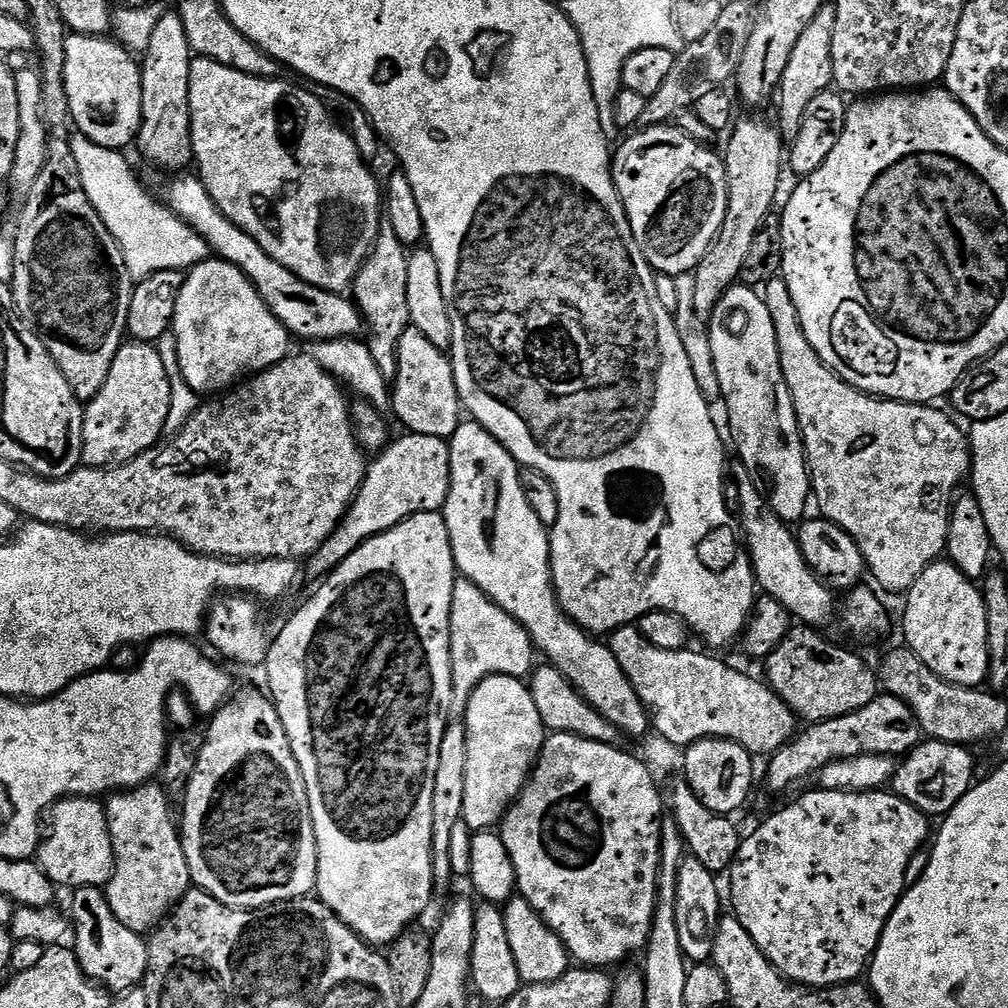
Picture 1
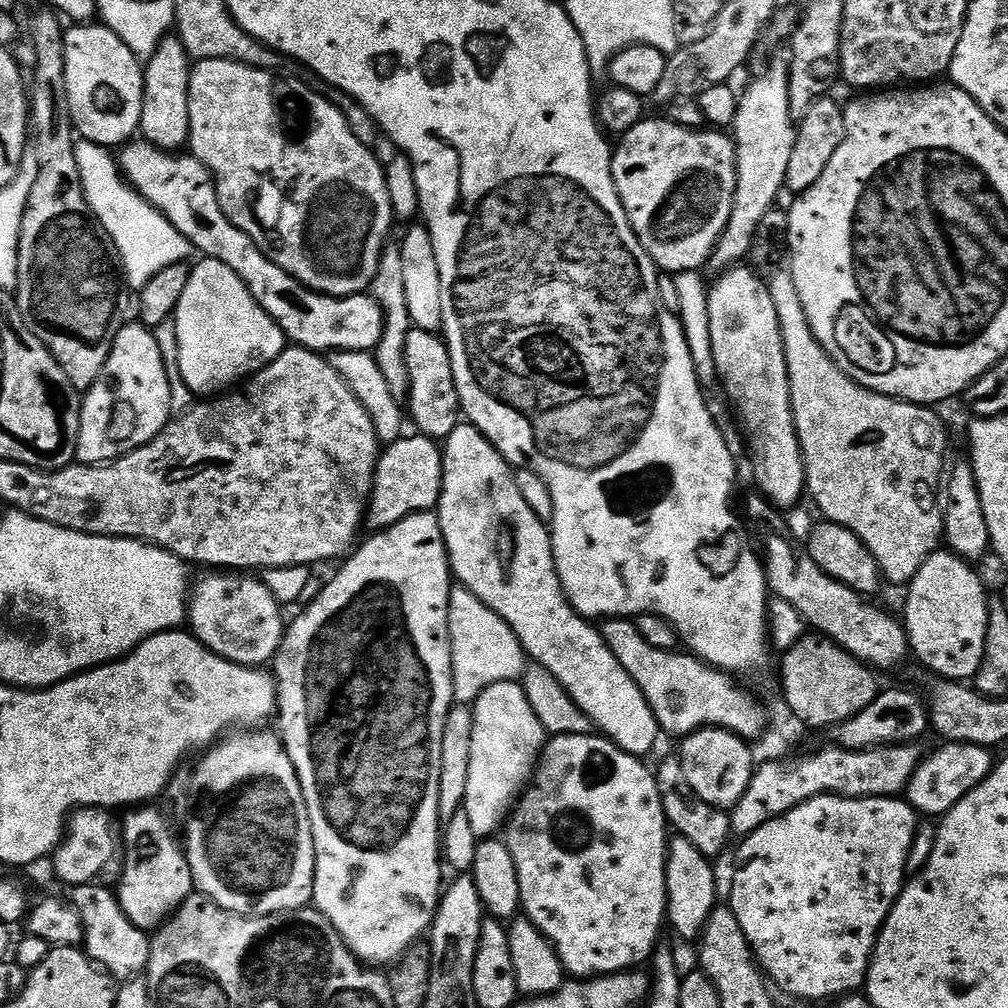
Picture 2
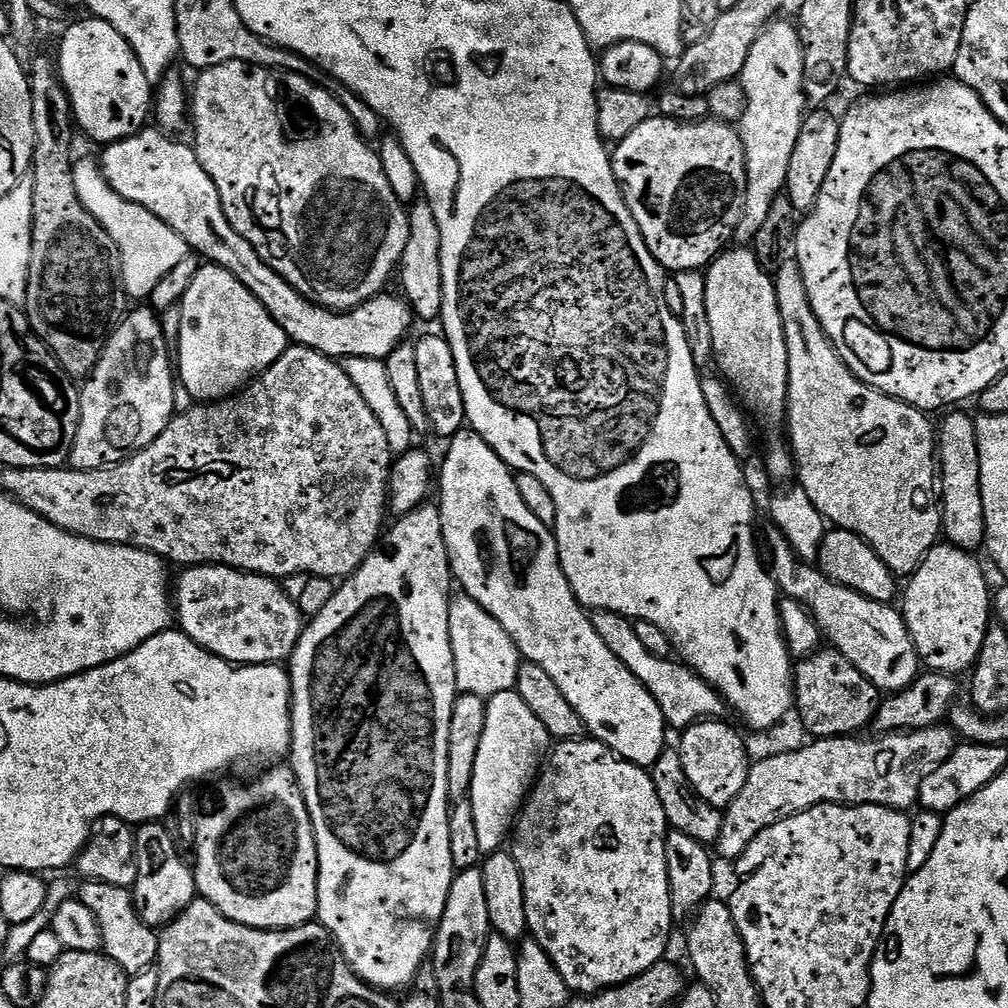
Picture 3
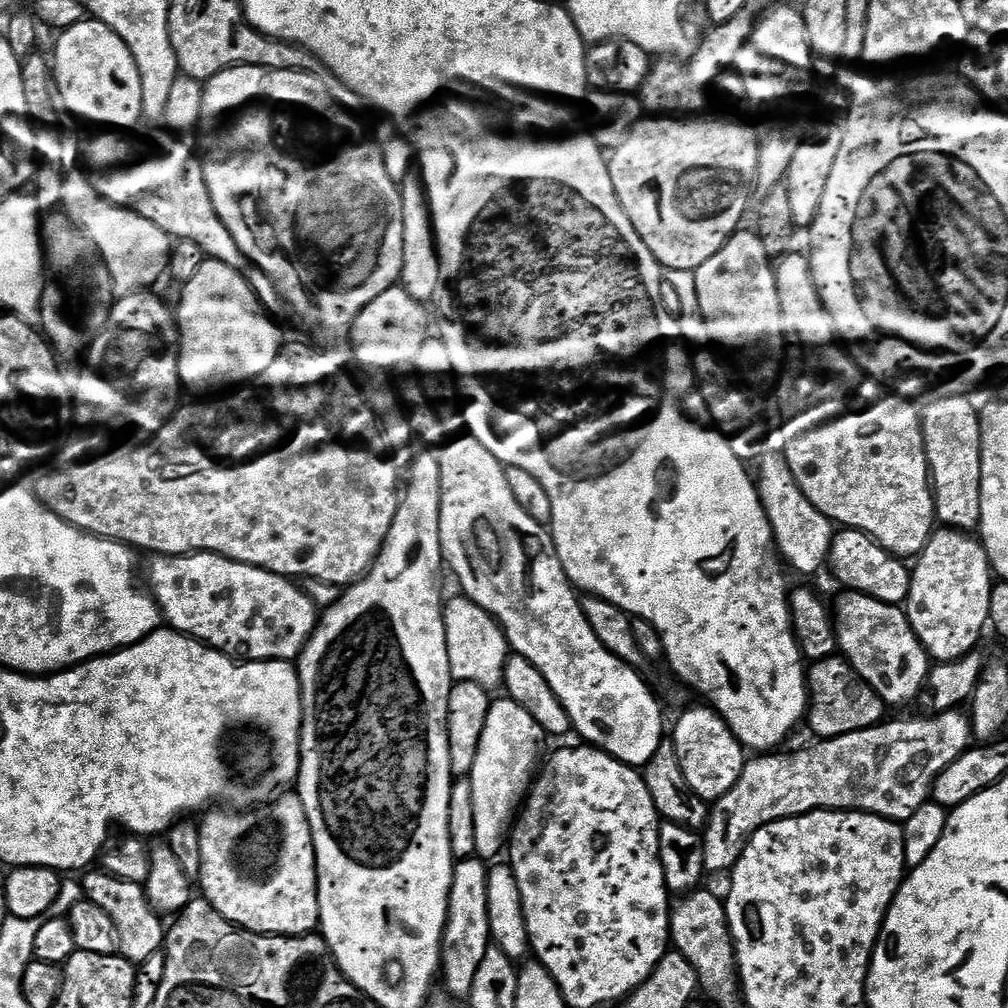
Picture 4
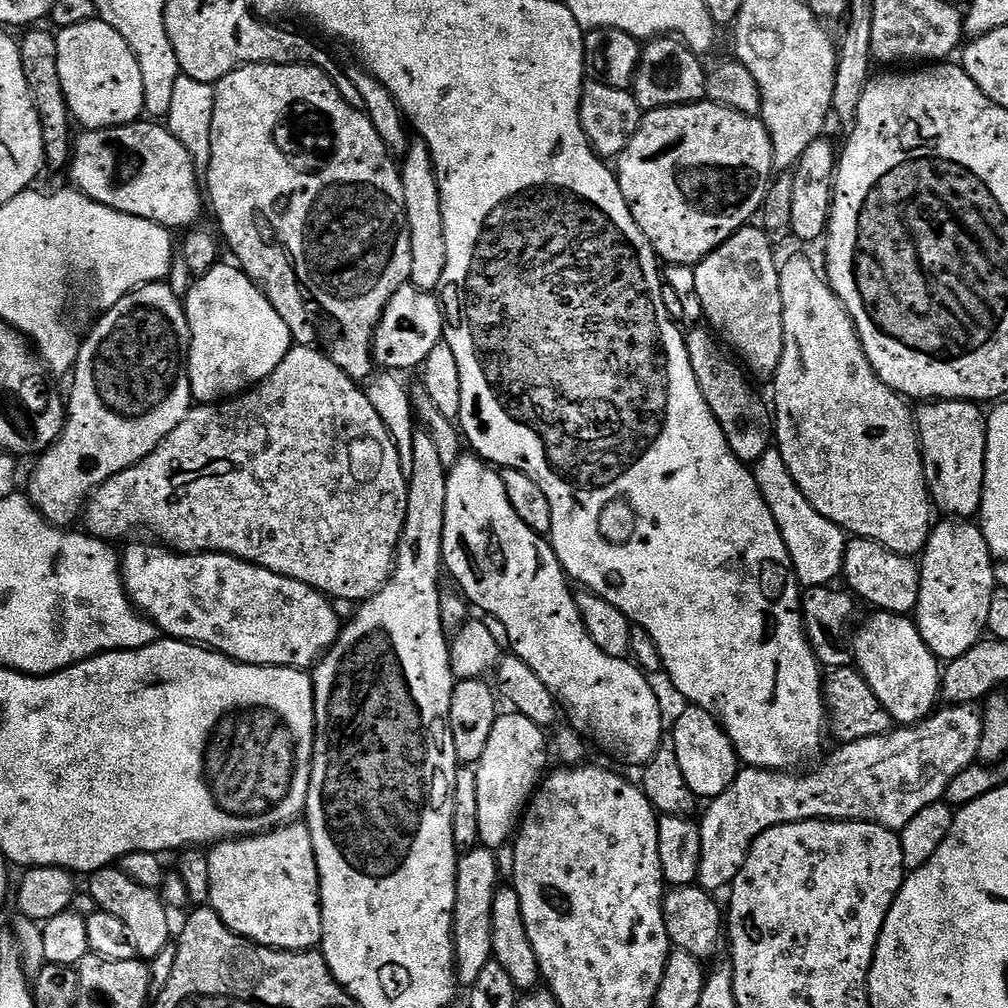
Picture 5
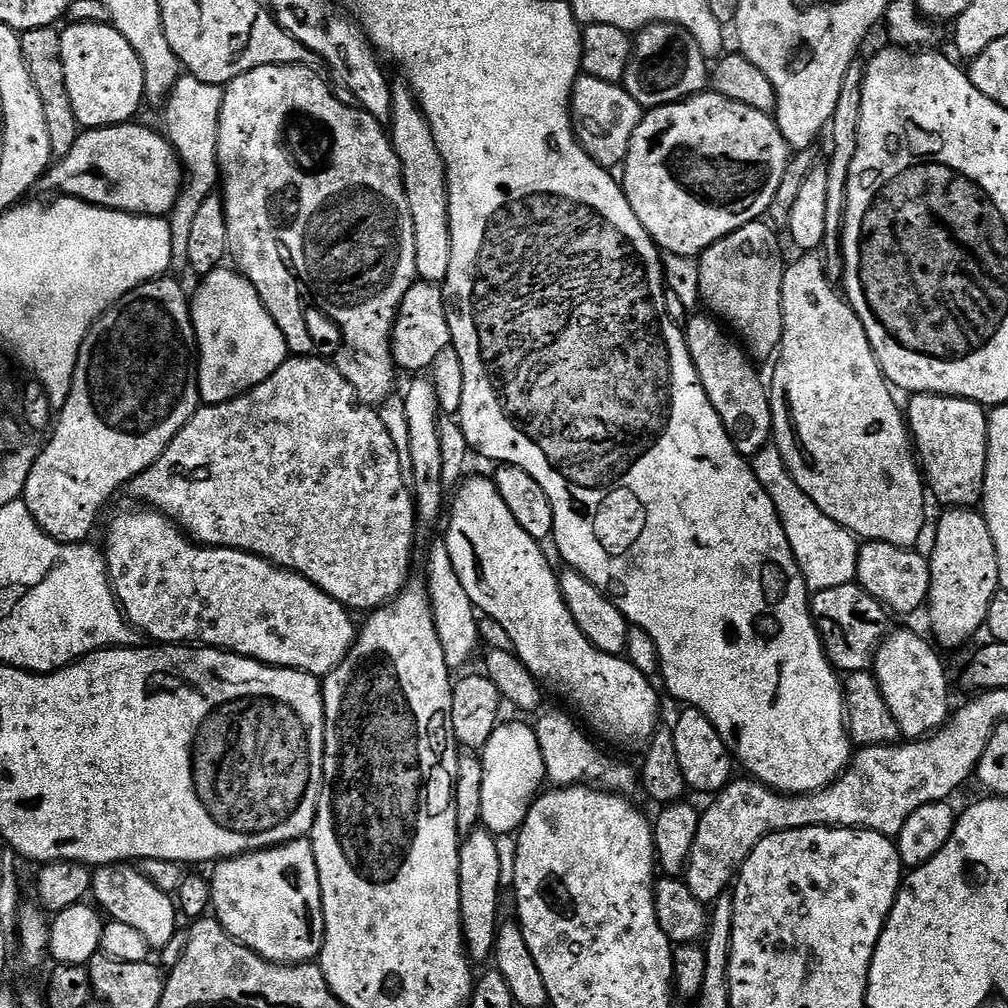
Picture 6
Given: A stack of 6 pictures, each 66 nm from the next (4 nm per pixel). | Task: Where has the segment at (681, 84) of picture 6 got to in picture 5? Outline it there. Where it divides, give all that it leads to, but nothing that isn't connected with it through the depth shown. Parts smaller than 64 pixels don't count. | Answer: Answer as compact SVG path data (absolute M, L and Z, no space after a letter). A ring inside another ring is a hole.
M675 35L657 36L643 45L640 54L640 65L636 78L632 81L631 93L635 96L642 110L653 108L673 108L679 104L699 104L706 97L706 68L700 65L701 57L688 49L688 45Z

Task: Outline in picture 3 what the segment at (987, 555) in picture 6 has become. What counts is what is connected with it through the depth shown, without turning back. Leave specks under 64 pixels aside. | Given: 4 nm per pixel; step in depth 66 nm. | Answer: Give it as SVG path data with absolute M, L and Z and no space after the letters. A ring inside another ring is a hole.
M947 542L937 543L924 556L924 561L916 567L907 581L908 589L903 589L904 608L902 615L912 635L914 646L918 650L921 661L933 672L945 674L967 673L975 665L978 654L982 650L982 642L986 638L986 630L990 623L990 588L988 580L980 569L977 557L964 552Z

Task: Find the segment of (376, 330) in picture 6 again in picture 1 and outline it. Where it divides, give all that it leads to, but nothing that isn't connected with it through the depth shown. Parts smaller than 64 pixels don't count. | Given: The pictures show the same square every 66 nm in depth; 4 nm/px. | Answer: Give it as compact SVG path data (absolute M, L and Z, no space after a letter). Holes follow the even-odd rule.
M196 58L190 66L190 118L194 164L200 167L199 178L221 214L250 234L274 262L286 266L302 282L327 292L351 289L364 259L376 245L382 188L376 185L352 133L338 123L327 103L304 88L287 84L284 78L247 76L213 60ZM280 103L292 108L281 120ZM280 124L300 144L293 148L284 144Z

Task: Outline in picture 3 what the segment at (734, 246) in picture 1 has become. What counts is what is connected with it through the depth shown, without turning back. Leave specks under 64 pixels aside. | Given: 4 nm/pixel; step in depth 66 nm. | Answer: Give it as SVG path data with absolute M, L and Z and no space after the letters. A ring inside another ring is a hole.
M784 18L773 20L760 33L754 46L750 46L746 66L738 79L746 94L746 110L738 125L746 162L746 198L734 240L737 245L748 246L755 241L758 229L766 223L770 206L774 206L776 199L785 191L790 154L794 154L806 115L804 48L800 44L797 25L787 24Z

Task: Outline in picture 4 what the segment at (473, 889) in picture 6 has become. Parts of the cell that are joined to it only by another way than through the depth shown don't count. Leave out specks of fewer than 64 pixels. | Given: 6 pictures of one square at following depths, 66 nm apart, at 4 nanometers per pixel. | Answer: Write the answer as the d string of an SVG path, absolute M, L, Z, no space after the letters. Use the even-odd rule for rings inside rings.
M479 858L459 861L452 869L452 889L448 899L448 924L440 944L440 972L442 984L449 996L467 998L474 986L474 973L478 970L486 950L490 947L490 918L486 910L486 886L489 865Z

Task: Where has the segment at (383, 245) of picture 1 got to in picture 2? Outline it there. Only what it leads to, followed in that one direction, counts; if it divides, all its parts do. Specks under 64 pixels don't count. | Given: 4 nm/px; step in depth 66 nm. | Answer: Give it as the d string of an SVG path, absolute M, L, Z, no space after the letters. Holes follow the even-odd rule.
M399 247L385 248L378 266L378 274L374 274L370 295L384 315L382 338L374 349L378 370L382 370L390 386L390 395L394 397L394 402L404 406L408 403L410 390L410 372L406 370L406 338L412 333L414 325L410 318L410 310L406 310L406 285L404 275L402 275L402 254Z

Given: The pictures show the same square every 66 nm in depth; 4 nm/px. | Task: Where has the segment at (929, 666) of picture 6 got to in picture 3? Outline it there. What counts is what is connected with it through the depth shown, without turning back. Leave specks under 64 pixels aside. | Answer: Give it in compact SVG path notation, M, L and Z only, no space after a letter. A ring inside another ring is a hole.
M776 538L776 541L772 544L772 564L770 560L770 568L771 571L774 573L774 579L776 582L776 587L779 589L781 593L783 593L784 596L789 596L790 598L794 598L798 601L798 603L804 605L805 608L807 608L809 614L813 616L813 618L818 622L818 626L820 627L823 639L825 641L828 640L833 649L835 651L841 652L844 657L849 660L849 662L855 666L857 670L859 670L860 673L864 677L869 680L872 685L874 685L875 688L879 688L881 693L884 694L895 694L898 692L904 691L905 688L909 688L909 686L912 685L913 682L915 682L916 677L921 675L922 672L922 661L920 659L920 655L918 654L918 650L914 646L914 642L912 641L912 635L910 634L910 630L906 626L906 622L904 621L903 615L899 611L895 612L895 607L893 607L892 604L883 604L882 602L874 602L871 600L869 596L863 596L862 594L858 594L854 590L850 590L849 588L843 588L841 584L836 584L834 581L828 579L827 576L824 575L823 572L820 571L819 567L816 566L809 566L805 561L801 560L799 556L797 556L796 551L788 545L787 540L783 538Z

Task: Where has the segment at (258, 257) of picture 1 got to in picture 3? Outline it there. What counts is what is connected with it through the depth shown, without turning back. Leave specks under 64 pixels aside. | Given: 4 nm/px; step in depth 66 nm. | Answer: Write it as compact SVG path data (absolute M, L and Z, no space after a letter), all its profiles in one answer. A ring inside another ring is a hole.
M145 127L125 140L115 140L101 151L104 153L98 156L98 163L104 180L122 198L150 210L150 214L166 222L166 226L173 228L197 257L230 270L230 274L234 274L234 278L262 302L293 345L333 358L361 356L385 361L399 344L405 343L407 336L404 335L414 321L414 313L399 295L374 296L351 310L322 308L301 296L290 282L266 266L266 262L258 258L254 246L230 226L222 210L218 186L214 186L210 174L202 170L195 147L151 127Z

